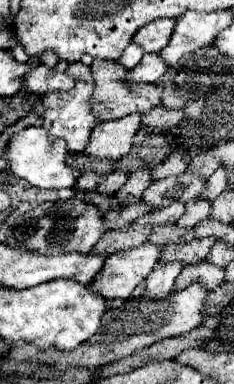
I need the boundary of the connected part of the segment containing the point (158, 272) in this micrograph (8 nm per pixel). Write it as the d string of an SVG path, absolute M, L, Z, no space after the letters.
M162 264L156 266L150 276L146 278L146 288L144 288L144 296L150 300L162 300L168 298L174 286L176 276L180 274L182 264Z

